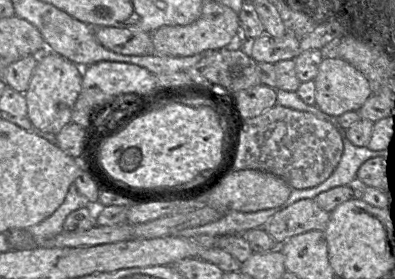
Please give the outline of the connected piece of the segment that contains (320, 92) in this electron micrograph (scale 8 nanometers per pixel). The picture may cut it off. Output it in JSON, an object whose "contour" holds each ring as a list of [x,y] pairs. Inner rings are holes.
{"contour":[[[323,58],[313,81],[315,104],[336,117],[350,110],[358,111],[371,94],[363,74],[339,58]]]}

